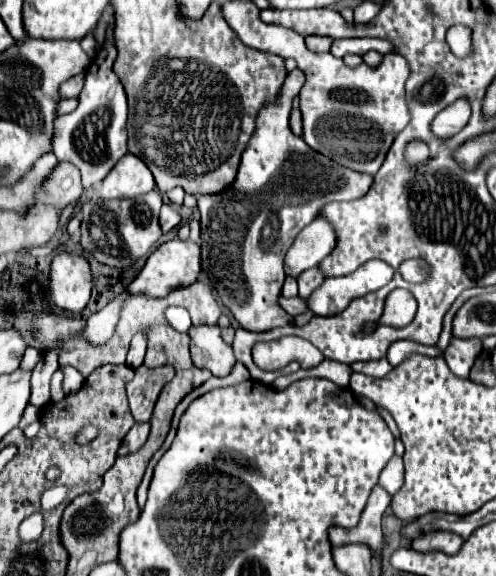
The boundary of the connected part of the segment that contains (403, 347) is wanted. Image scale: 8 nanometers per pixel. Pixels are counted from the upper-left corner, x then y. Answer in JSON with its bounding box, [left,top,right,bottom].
[387,340,443,366]

